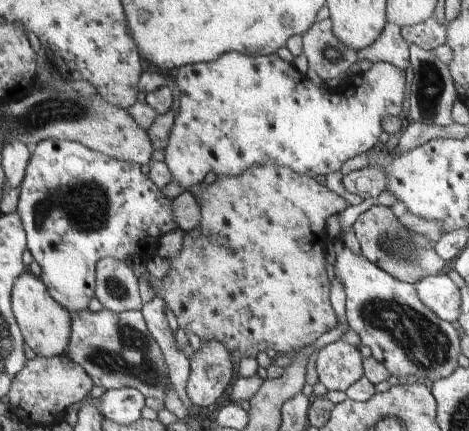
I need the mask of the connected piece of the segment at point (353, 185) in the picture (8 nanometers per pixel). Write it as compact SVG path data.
M378 166L351 171L342 179L344 190L357 195L361 200L376 198L384 190L385 183L385 177Z

